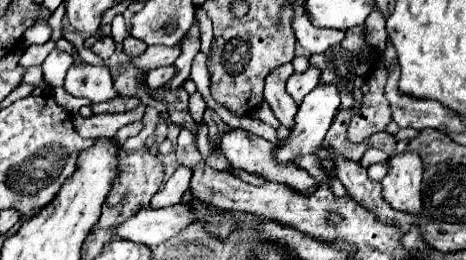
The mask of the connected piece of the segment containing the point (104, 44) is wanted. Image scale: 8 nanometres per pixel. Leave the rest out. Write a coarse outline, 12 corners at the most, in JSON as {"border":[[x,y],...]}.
{"border":[[101,38],[91,46],[101,58],[115,52],[113,38]]}

